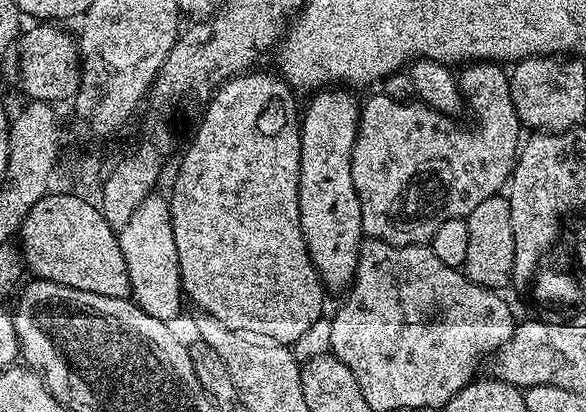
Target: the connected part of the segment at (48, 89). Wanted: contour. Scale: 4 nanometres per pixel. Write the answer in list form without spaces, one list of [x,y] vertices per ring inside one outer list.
[[[40,22],[23,33],[18,41],[18,60],[20,56],[20,88],[25,92],[28,100],[46,100],[57,102],[75,97],[80,91],[80,78],[82,75],[82,57],[77,41],[68,32],[63,32],[63,27],[52,22]]]

